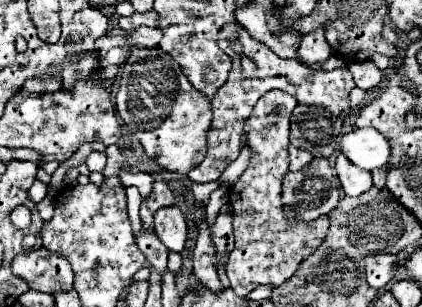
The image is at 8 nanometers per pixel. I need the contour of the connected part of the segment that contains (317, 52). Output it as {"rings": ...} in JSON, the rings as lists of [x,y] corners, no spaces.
{"rings":[[[318,28],[310,34],[302,36],[300,48],[298,48],[298,60],[306,66],[314,66],[314,64],[322,64],[330,58],[332,50],[324,38],[324,30]]]}

